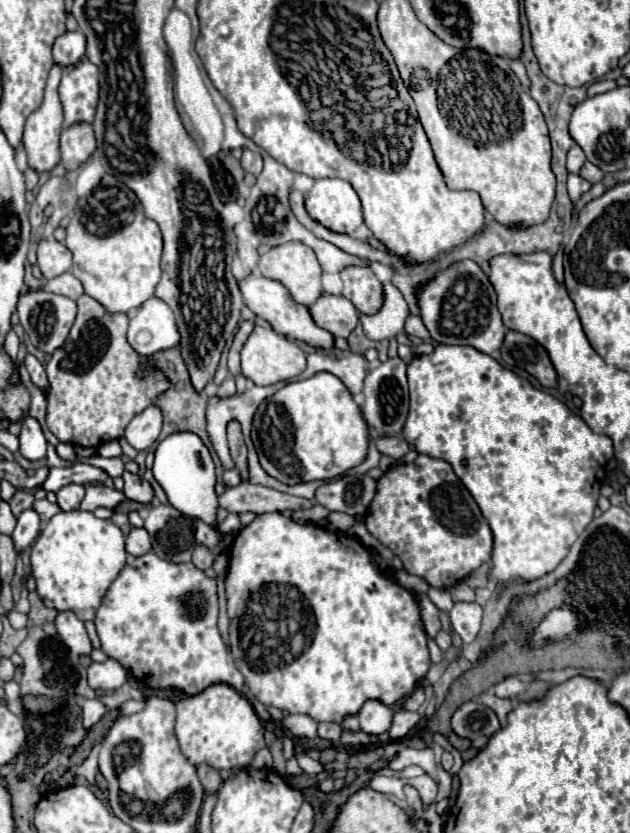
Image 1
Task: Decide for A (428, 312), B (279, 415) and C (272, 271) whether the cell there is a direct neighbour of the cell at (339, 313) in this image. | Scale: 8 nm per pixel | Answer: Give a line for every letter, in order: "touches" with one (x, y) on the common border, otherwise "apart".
A: apart
B: apart
C: touches (317, 299)

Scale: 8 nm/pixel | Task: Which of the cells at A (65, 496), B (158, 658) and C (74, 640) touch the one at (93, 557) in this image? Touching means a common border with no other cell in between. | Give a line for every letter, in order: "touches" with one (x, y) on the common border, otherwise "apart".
A: touches (70, 511)
B: touches (109, 586)
C: touches (73, 613)

